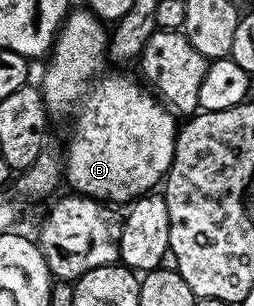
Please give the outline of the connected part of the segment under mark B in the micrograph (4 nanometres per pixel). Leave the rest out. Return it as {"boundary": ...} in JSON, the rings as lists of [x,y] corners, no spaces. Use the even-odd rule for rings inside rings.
{"boundary":[[[116,77],[113,81],[104,81],[101,85],[94,86],[92,89],[92,98],[88,101],[88,113],[78,114],[76,122],[72,125],[72,134],[68,137],[68,150],[62,153],[63,180],[66,182],[66,185],[72,188],[69,190],[75,191],[81,197],[93,197],[95,201],[101,203],[116,203],[112,201],[131,203],[135,201],[137,197],[142,197],[146,193],[153,192],[168,175],[168,168],[174,159],[174,147],[176,146],[176,135],[178,132],[178,117],[173,110],[169,109],[163,101],[157,98],[151,88],[145,87],[139,80],[137,81],[138,82],[132,77]]]}

